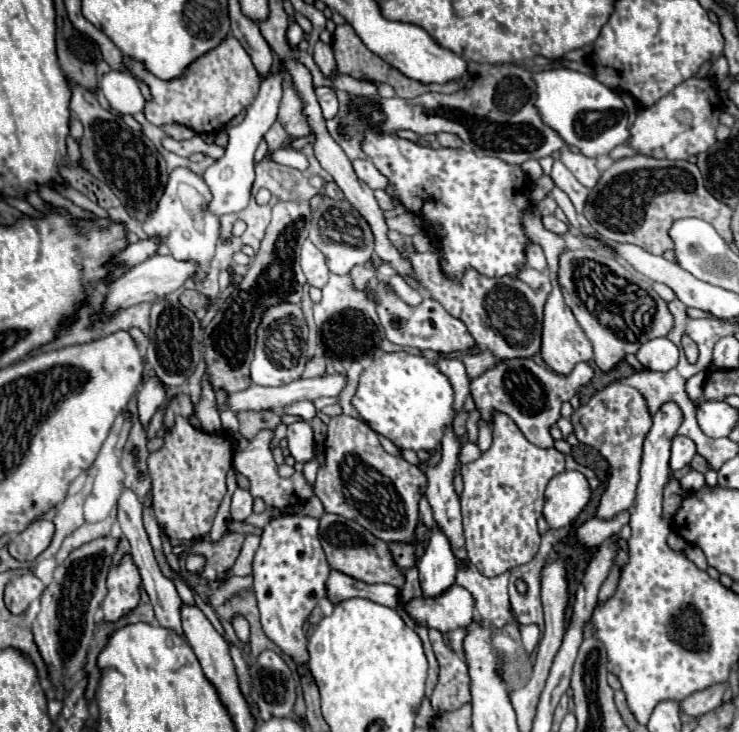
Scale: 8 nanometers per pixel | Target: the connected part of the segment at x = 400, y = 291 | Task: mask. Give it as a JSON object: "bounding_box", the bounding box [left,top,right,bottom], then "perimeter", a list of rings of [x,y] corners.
{"bounding_box":[389,276,423,306],"perimeter":[[[393,276],[393,278],[389,280],[389,284],[391,284],[391,288],[397,292],[397,296],[399,296],[405,304],[409,304],[409,306],[419,306],[419,304],[421,304],[423,294],[417,292],[417,290],[413,290],[401,276]]]}

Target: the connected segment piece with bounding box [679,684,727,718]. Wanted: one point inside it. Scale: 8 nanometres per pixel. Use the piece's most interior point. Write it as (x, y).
(696, 705)

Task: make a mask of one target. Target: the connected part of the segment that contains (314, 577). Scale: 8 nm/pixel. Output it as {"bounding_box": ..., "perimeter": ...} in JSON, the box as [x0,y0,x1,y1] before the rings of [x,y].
{"bounding_box":[253,514,331,664],"perimeter":[[[287,514],[273,518],[261,534],[261,544],[253,560],[253,584],[255,598],[261,612],[261,624],[265,634],[297,664],[307,662],[307,638],[303,634],[303,622],[311,610],[325,596],[325,580],[331,566],[325,560],[325,552],[319,542],[319,520],[313,516]]]}

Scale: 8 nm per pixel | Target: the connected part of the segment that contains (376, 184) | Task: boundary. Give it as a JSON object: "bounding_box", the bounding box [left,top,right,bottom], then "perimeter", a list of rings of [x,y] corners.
{"bounding_box":[353,160,387,190],"perimeter":[[[353,160],[353,170],[373,190],[387,186],[387,178],[379,174],[379,170],[369,160]]]}

